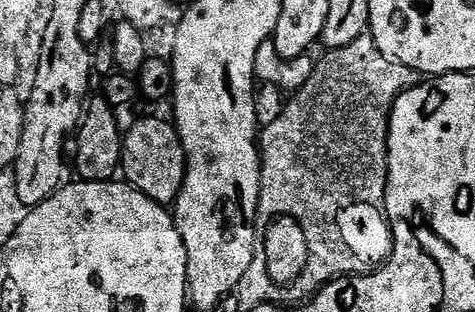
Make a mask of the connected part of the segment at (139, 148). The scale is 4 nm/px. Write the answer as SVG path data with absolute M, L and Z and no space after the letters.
M142 117L135 126L123 134L121 148L121 170L128 185L134 186L143 196L155 200L160 206L172 207L185 183L185 148L177 135L177 127L172 121L164 122L161 118Z

